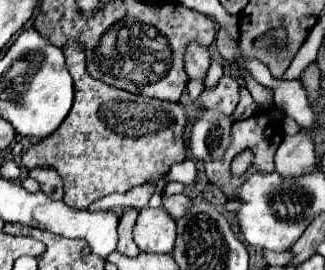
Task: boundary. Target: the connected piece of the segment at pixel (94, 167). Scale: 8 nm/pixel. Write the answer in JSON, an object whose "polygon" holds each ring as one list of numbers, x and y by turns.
{"polygon":[[77,41,69,43,63,51,75,83,73,107,57,131,23,155,23,165,27,169,55,169,63,179,67,205,87,209,105,195,127,193,151,177,167,173,173,163,187,157,183,139,187,113,181,103,135,95,95,81,85,69,85,55]]}

